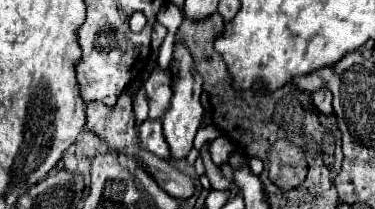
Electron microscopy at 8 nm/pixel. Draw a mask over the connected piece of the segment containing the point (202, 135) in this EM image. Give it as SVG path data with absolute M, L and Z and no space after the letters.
M214 125L207 127L200 127L193 141L194 148L200 150L203 144L213 141L216 137L220 136L220 131Z

